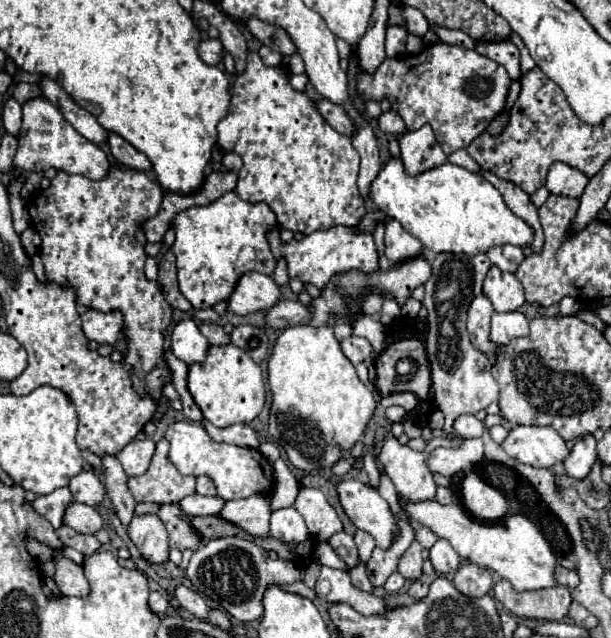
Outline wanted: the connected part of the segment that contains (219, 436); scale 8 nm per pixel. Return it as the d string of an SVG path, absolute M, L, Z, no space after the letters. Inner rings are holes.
M203 420L203 426L209 432L209 436L213 440L217 440L217 442L227 442L227 444L235 444L235 446L247 446L247 448L259 448L257 434L247 424L233 424L229 428L217 428L217 426L209 424L207 420Z

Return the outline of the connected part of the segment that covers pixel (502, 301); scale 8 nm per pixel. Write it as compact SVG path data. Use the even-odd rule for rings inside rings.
M491 266L483 282L483 294L489 296L497 312L519 310L525 302L521 282L511 272L503 272L497 266Z

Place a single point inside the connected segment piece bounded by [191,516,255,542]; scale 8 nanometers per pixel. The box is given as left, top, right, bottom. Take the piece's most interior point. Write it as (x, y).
(208, 527)

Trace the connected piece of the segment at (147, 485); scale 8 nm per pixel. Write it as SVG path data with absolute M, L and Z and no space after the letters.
M163 438L157 442L157 450L149 470L139 478L129 478L129 490L135 502L177 504L185 496L195 492L195 476L179 474L167 452L169 442Z

